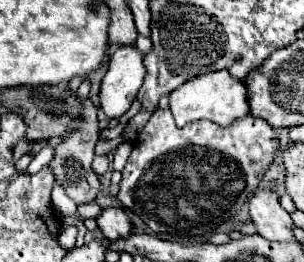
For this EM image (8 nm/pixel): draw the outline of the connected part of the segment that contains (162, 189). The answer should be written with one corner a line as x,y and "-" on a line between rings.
156,110
134,142
134,150
122,170
120,192
116,198
124,208
140,216
156,234
180,238
212,234
220,224
234,218
246,200
250,200
264,178
264,172
274,162
278,148
280,140
274,128
256,116
246,116
234,122
230,128
222,128
210,120
196,120
184,128
178,128
170,110

